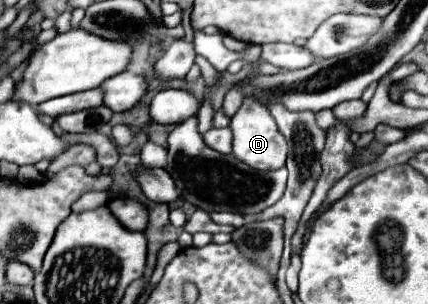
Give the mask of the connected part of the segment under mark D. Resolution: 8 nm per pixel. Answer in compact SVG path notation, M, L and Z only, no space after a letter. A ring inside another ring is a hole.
M245 99L239 111L231 117L231 131L233 131L233 155L245 161L249 167L259 171L273 171L285 165L287 159L287 141L277 129L269 109L261 105L257 99Z

